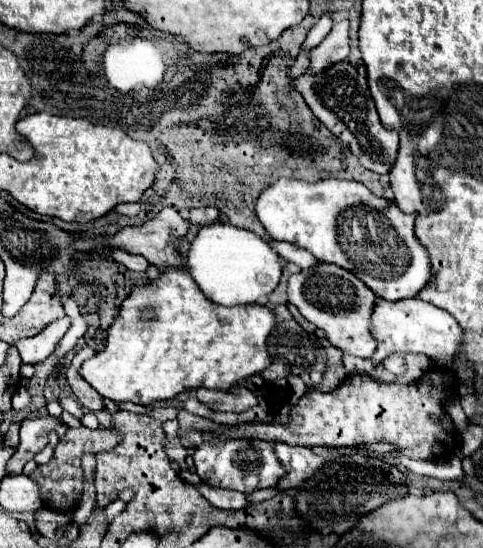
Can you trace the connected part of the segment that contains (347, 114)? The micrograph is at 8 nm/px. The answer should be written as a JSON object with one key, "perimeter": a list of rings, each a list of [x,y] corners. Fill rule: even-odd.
{"perimeter":[[[339,61],[317,75],[305,71],[303,75],[299,75],[299,79],[293,81],[293,85],[305,97],[305,103],[311,107],[315,117],[351,149],[351,153],[361,161],[365,169],[381,175],[389,173],[397,155],[399,135],[397,131],[389,131],[381,125],[367,87],[367,79],[359,71],[359,67],[347,61]]]}

